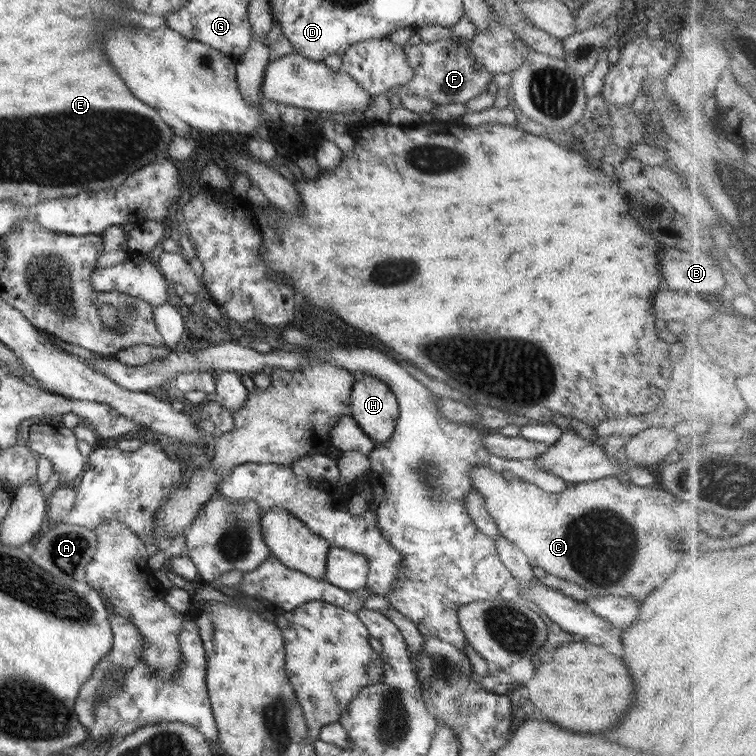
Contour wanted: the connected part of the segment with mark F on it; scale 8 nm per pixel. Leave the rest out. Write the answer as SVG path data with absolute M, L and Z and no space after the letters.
M448 37L436 42L420 42L418 45L404 45L406 61L412 67L414 76L408 84L402 85L402 92L410 95L429 98L434 104L466 103L480 94L490 90L492 72L486 70L484 64L476 61L468 46L470 39L464 37Z

